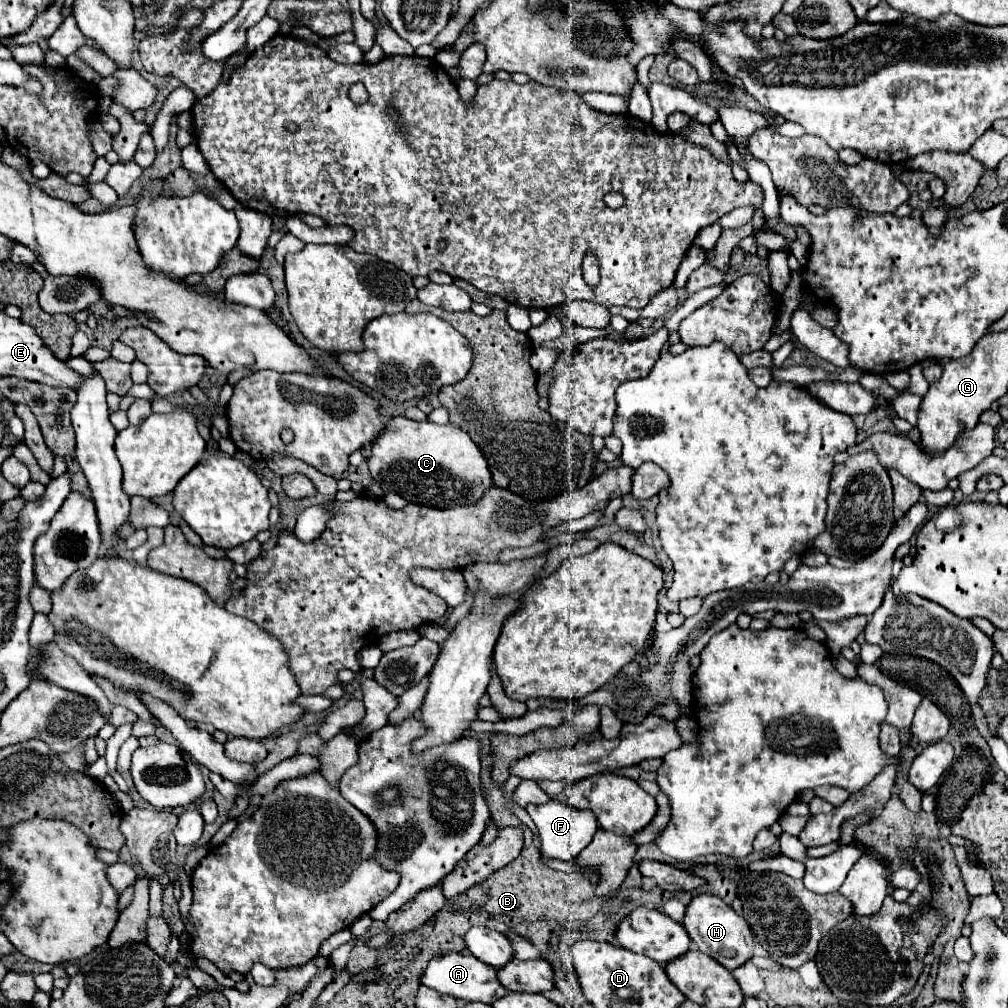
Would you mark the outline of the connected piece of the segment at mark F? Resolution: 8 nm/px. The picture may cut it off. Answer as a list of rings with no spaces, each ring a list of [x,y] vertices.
[[[551,799],[545,805],[527,805],[527,813],[537,825],[541,839],[541,853],[545,857],[555,857],[561,861],[571,861],[573,857],[577,857],[593,841],[593,835],[599,829],[597,819],[595,815],[591,815],[591,811],[577,811],[575,807],[561,803],[557,799]]]

